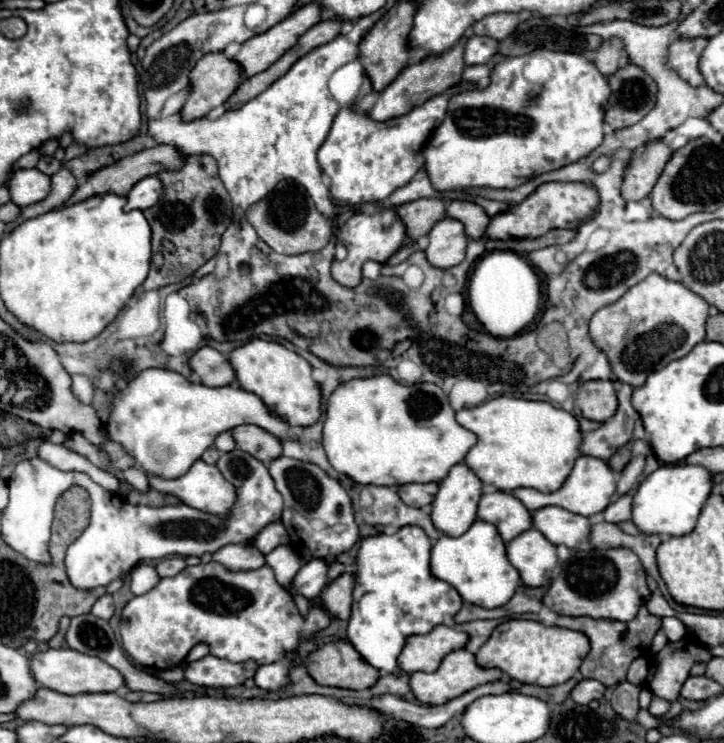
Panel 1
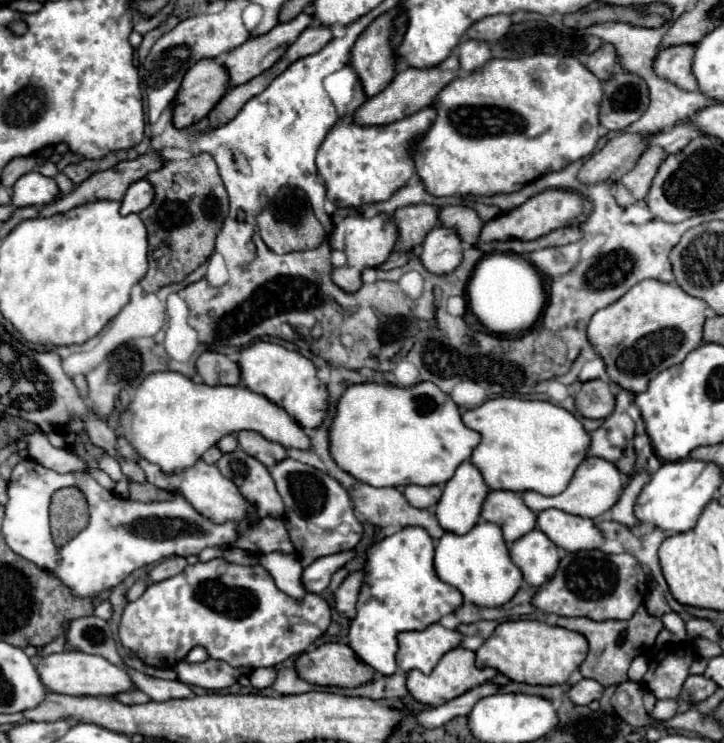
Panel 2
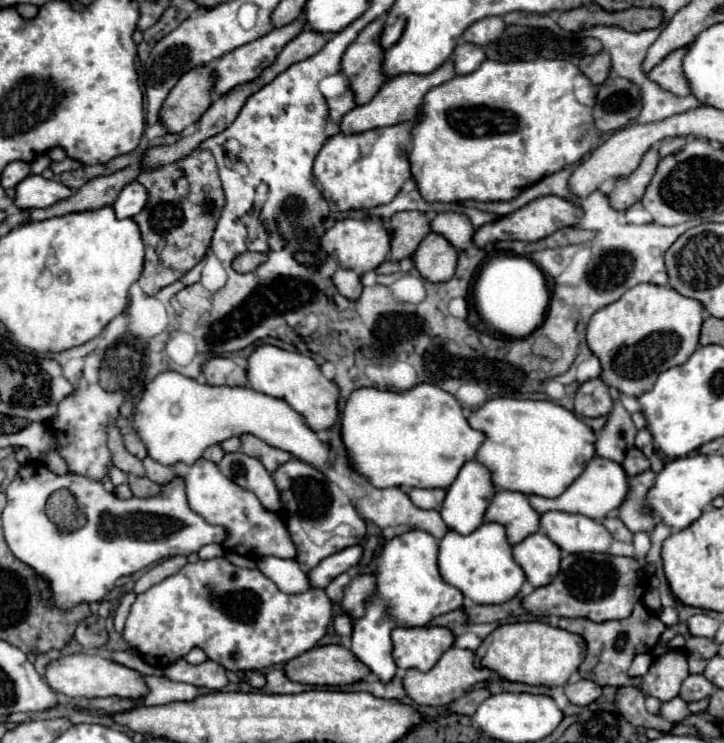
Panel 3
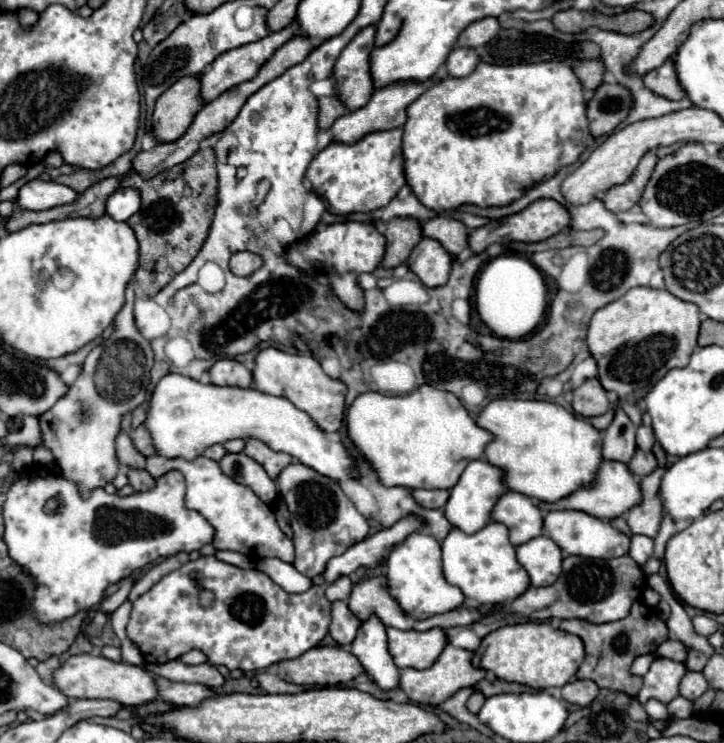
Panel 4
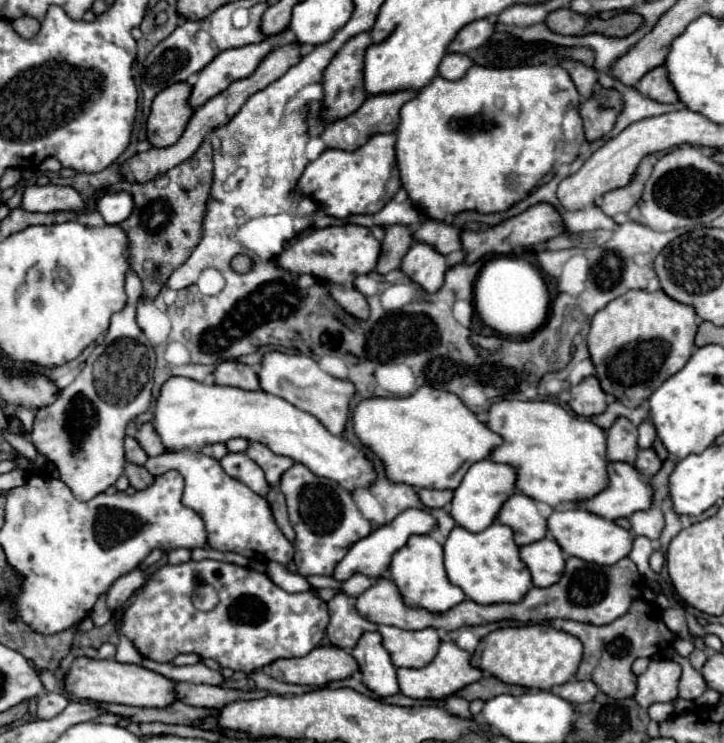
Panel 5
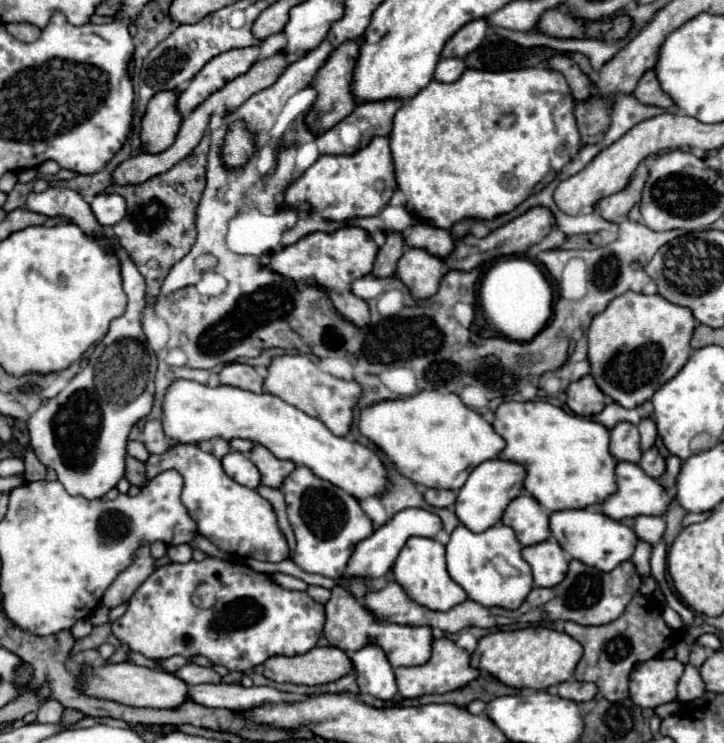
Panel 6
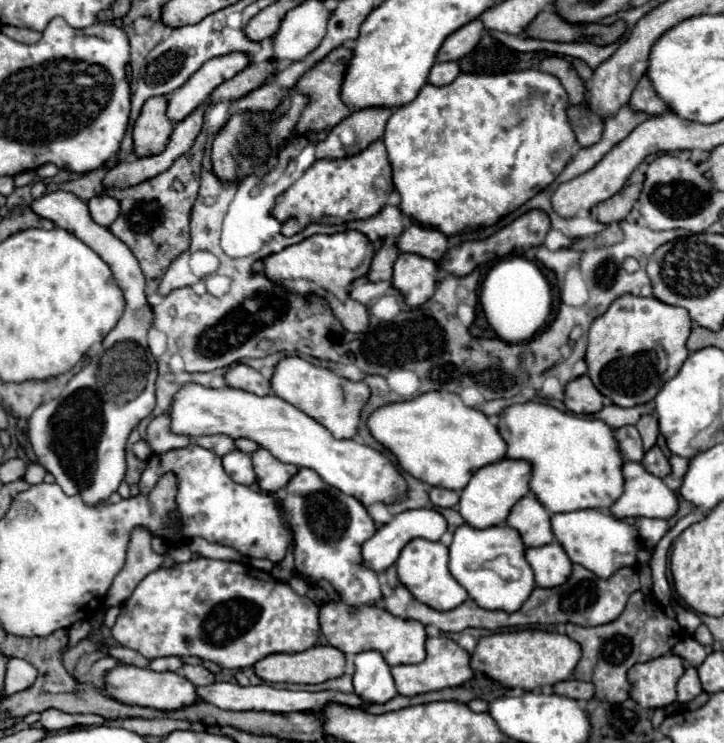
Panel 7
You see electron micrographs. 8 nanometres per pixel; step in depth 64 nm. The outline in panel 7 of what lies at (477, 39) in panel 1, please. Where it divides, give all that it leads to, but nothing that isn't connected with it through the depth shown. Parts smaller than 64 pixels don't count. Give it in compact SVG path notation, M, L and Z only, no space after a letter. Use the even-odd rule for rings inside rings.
M438 62L438 64L434 64L434 68L430 72L430 84L446 86L446 84L454 82L454 78L458 74L460 74L458 62Z

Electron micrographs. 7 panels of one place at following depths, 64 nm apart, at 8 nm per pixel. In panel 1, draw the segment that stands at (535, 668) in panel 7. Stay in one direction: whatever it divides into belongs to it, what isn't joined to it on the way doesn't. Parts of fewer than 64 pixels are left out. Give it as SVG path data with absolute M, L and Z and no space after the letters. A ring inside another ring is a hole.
M508 620L496 626L488 642L478 650L476 662L482 668L500 668L522 684L556 686L570 680L590 650L584 634L560 626L544 626L534 620Z

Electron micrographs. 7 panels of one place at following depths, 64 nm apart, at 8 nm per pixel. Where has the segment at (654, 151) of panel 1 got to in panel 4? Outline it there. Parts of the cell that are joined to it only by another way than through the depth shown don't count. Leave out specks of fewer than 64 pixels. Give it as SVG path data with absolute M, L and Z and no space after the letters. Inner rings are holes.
M654 152L644 154L644 158L640 160L638 168L630 176L630 180L624 182L624 184L620 184L620 186L612 186L606 192L606 196L602 198L604 204L606 204L606 208L610 212L616 212L616 214L624 212L624 210L630 210L640 200L640 196L644 192L644 186L646 186L648 178L652 176L652 170L654 170L656 162L658 162L658 158L656 158Z

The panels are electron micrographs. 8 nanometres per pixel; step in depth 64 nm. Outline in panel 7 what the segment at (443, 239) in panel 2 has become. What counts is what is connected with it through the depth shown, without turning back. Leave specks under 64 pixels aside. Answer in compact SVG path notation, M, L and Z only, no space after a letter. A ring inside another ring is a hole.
M402 252L394 264L392 284L404 294L408 306L420 306L434 294L438 276L440 266L436 262Z

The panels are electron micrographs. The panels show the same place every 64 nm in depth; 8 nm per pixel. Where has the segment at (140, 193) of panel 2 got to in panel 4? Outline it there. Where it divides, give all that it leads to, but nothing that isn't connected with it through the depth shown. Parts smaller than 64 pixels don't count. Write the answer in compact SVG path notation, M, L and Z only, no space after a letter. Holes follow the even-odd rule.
M118 188L106 202L106 212L118 222L128 220L136 210L140 210L140 192L136 188Z

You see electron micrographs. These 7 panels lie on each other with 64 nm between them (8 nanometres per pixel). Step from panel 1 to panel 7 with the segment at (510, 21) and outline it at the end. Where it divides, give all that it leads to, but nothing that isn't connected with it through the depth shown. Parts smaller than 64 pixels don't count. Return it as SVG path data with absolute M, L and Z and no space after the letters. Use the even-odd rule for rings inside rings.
M472 20L472 22L464 24L462 28L458 28L454 34L450 34L444 40L444 44L442 44L440 52L438 52L438 62L460 60L468 52L472 52L474 46L482 38L482 30L484 30L484 24L480 20Z

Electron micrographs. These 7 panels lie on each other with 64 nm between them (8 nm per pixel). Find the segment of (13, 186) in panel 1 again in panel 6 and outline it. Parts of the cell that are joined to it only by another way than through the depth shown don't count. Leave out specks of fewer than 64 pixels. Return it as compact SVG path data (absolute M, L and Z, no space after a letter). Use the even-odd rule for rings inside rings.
M50 186L44 192L30 192L26 200L26 208L50 218L62 216L68 222L78 224L90 236L104 232L104 228L96 222L88 202L84 202L84 198L78 192L68 188Z

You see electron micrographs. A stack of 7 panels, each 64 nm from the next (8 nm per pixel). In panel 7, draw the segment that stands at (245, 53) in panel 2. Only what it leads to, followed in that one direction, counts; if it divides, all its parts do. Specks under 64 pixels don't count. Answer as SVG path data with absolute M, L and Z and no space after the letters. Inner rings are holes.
M232 52L224 54L220 58L208 60L192 78L180 86L180 90L174 90L168 94L168 118L172 122L184 120L190 112L194 112L204 100L224 82L234 78L238 72L242 72L250 64L250 56L244 52Z

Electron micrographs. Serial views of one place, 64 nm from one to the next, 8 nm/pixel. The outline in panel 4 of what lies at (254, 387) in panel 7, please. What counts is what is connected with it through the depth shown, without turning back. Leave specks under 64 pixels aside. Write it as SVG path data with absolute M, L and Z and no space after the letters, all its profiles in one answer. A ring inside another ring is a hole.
M222 358L216 360L214 366L208 370L210 382L216 386L240 386L240 388L250 388L252 386L252 372L242 366L236 360Z

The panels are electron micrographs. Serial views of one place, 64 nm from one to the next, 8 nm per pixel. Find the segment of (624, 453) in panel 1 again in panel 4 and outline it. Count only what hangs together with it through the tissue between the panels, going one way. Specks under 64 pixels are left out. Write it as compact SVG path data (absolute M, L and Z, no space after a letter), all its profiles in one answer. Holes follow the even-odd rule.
M636 450L636 454L632 456L632 460L628 462L628 470L636 476L642 478L646 474L650 474L656 468L656 458L652 452L644 452L644 450Z

